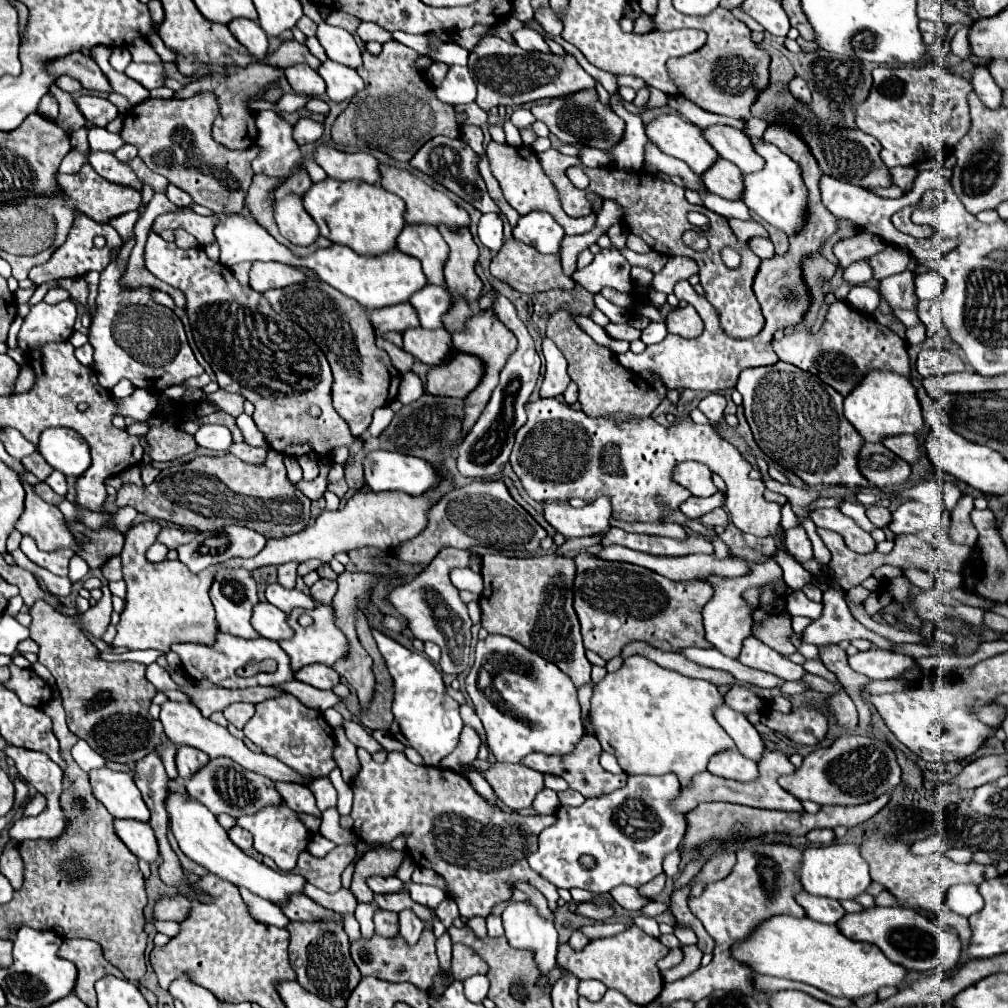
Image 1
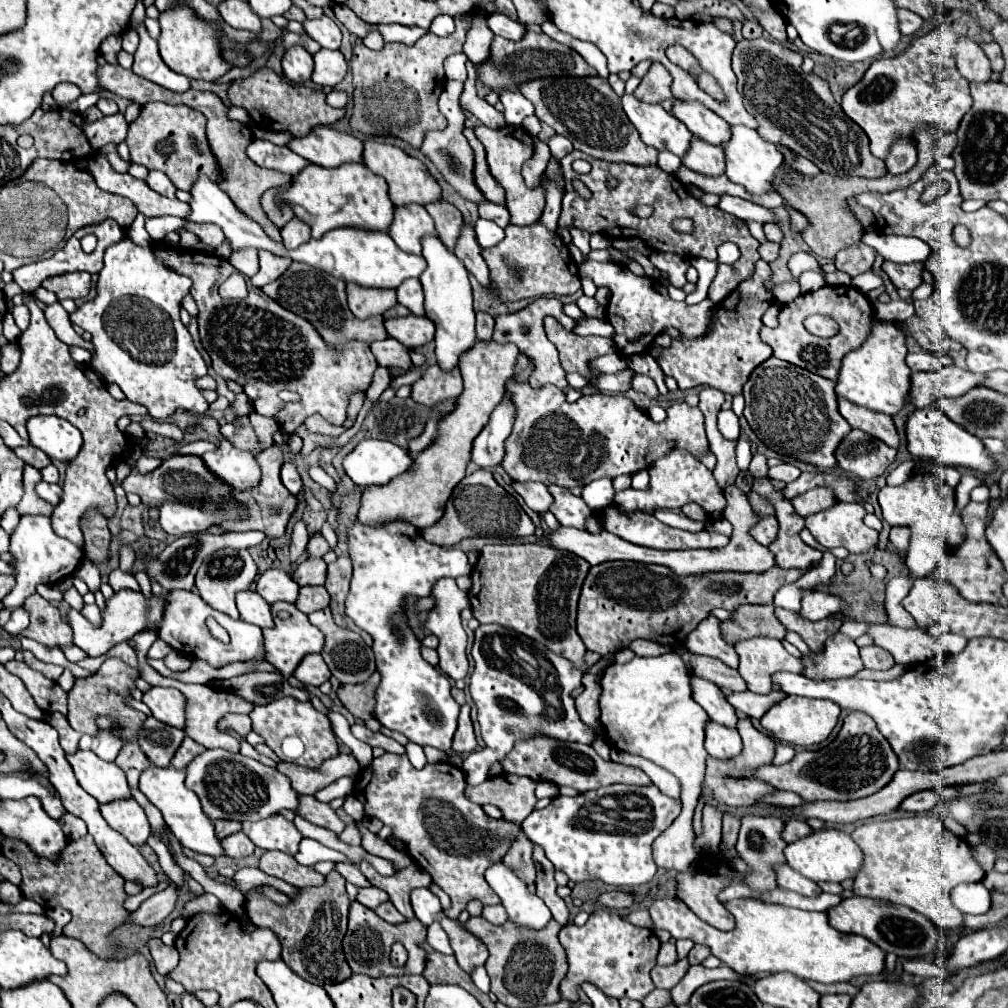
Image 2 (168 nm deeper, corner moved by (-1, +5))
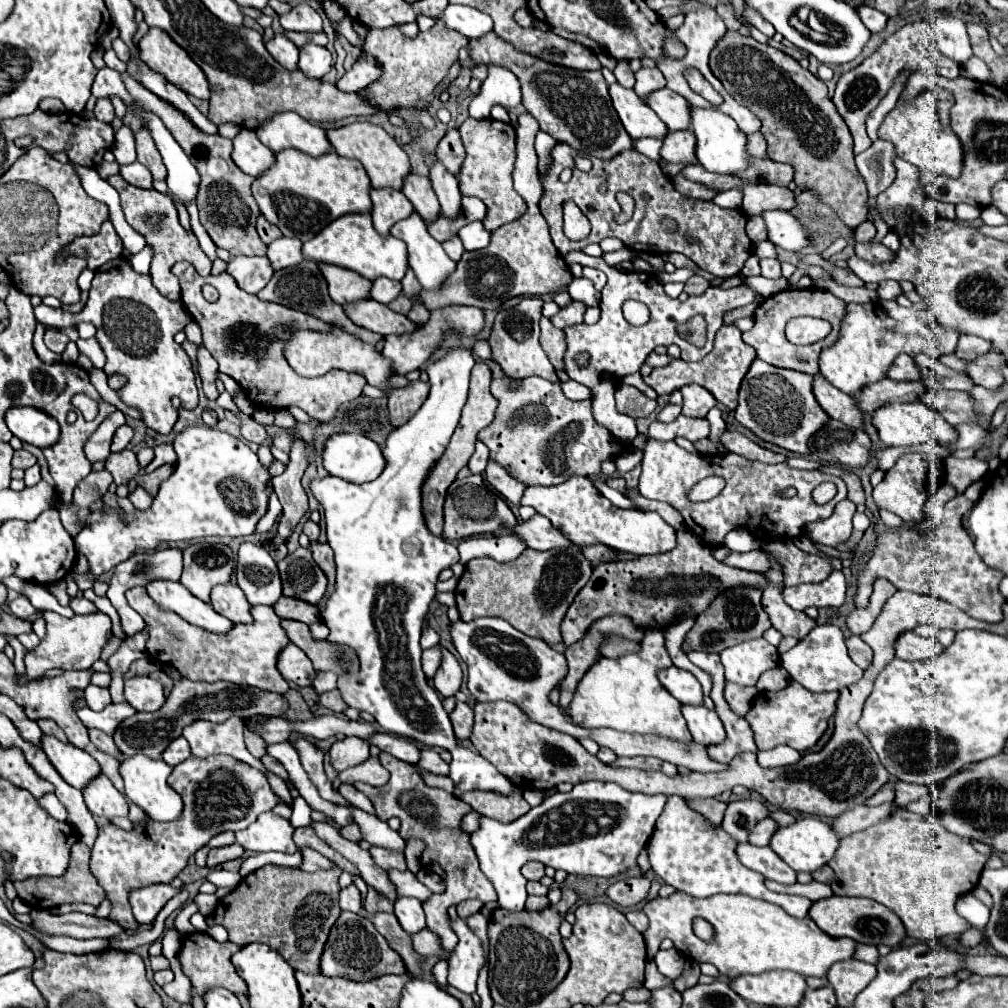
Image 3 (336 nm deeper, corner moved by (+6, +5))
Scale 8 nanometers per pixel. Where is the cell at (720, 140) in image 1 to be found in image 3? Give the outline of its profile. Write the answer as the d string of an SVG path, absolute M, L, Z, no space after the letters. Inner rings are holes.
M658 89L654 93L650 93L646 99L646 105L666 123L666 127L670 131L678 131L678 129L686 129L688 127L688 101L684 101L684 97L672 93L670 89Z

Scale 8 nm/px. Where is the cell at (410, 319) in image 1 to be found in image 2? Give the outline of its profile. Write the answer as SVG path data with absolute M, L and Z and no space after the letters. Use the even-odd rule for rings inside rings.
M347 285L347 293L349 309L357 319L383 315L397 305L397 293L393 289L359 289L357 285Z

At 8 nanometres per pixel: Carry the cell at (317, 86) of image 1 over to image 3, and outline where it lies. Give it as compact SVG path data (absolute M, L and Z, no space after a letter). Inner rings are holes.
M274 35L268 43L266 43L268 53L280 63L284 65L288 71L296 69L296 61L298 61L298 47L286 37L286 35Z

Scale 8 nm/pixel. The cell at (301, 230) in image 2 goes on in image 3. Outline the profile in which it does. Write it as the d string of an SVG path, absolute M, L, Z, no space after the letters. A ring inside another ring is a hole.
M280 237L280 239L272 241L272 245L268 245L266 257L274 271L298 265L304 261L302 243L296 241L296 237Z

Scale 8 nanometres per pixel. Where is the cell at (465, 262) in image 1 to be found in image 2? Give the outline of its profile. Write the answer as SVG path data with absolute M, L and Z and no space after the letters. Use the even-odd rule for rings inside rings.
M443 201L443 205L427 205L425 209L433 217L435 227L437 227L437 235L443 241L443 245L449 251L455 251L455 245L457 245L461 229L463 229L461 211L455 205L447 203L447 201Z

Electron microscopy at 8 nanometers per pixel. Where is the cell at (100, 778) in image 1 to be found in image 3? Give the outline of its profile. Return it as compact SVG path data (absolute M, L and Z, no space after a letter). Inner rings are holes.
M42 735L40 743L48 761L72 787L82 789L92 777L96 777L96 773L100 773L100 765L96 765L96 759L90 757L86 751L70 743L62 743L52 735Z

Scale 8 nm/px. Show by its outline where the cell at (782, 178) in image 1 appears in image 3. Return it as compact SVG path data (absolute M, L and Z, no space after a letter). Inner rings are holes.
M690 107L690 129L696 135L696 157L706 171L732 175L748 167L752 157L746 153L746 135L738 129L732 117L724 115L718 109Z

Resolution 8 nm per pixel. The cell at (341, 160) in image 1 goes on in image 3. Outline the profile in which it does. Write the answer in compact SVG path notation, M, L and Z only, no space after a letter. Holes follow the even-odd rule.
M292 111L274 113L270 119L262 121L256 133L258 139L274 153L284 149L300 149L308 155L324 155L332 149L322 127L312 125Z

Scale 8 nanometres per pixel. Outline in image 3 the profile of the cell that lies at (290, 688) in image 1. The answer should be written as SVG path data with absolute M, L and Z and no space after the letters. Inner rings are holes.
M186 677L174 683L174 689L160 711L154 713L136 713L130 717L130 721L124 721L112 735L116 747L126 757L132 755L146 755L152 759L158 759L162 751L182 735L182 729L198 719L210 721L210 723L224 723L230 717L242 717L250 719L252 715L282 715L288 709L288 703L278 693L260 693L260 689L244 687L244 685L232 685L228 681L216 681L212 685L202 681L188 681Z

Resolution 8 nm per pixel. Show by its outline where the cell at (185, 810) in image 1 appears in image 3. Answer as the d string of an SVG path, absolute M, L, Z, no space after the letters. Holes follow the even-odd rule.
M144 755L128 757L120 761L120 777L124 781L124 793L130 803L144 809L144 813L156 821L174 821L182 813L182 797L166 783L168 775L172 773L172 767L166 765L162 759L150 759Z

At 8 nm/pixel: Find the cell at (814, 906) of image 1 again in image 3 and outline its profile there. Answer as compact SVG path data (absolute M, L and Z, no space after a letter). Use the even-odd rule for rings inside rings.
M740 843L738 857L748 869L762 873L766 879L784 885L796 883L796 873L770 847L752 847L748 843Z

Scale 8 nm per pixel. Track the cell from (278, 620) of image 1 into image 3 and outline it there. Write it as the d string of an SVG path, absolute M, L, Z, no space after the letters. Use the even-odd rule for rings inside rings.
M236 583L216 585L210 595L210 605L216 613L224 615L232 623L252 621L248 599L244 597L244 593L240 593L240 587Z

